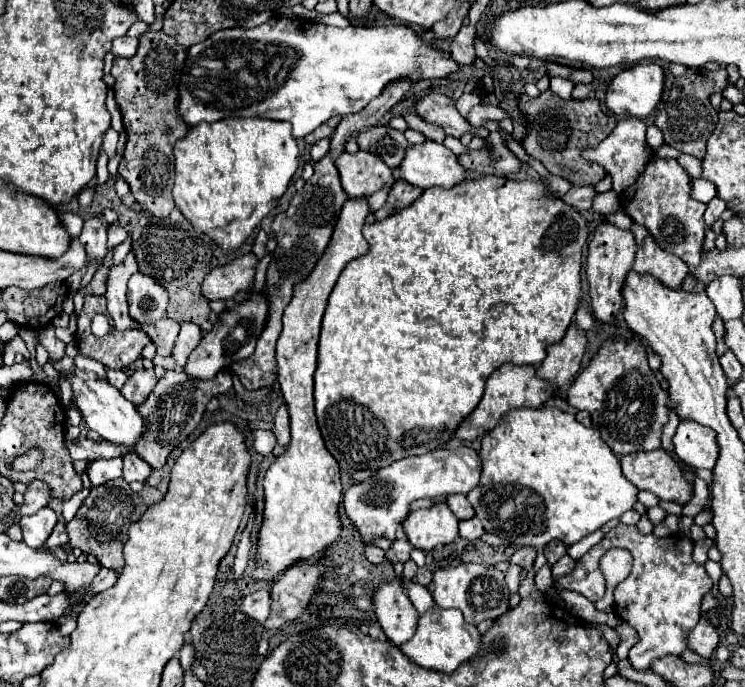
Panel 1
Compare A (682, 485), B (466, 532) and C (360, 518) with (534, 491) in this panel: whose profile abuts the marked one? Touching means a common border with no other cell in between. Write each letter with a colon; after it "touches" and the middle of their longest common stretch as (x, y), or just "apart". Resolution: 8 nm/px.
A: touches (626, 476)
B: touches (481, 522)
C: touches (480, 473)

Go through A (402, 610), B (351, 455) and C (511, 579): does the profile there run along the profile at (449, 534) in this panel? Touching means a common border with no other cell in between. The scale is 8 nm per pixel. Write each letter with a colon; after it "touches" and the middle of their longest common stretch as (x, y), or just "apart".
A: apart
B: apart
C: apart

